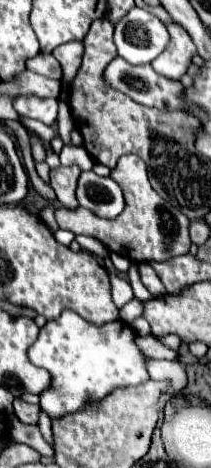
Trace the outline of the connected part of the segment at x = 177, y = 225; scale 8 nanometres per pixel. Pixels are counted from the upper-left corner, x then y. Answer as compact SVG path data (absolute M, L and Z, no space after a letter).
M123 155L117 163L117 167L111 171L111 177L117 181L117 185L123 189L125 195L125 211L117 219L99 219L95 215L89 215L87 209L79 207L75 211L69 211L65 207L55 209L55 219L59 229L73 231L75 235L89 235L99 239L109 251L115 251L131 261L143 263L143 261L167 261L177 255L189 253L189 219L173 207L169 201L165 201L149 183L147 165L137 155Z

